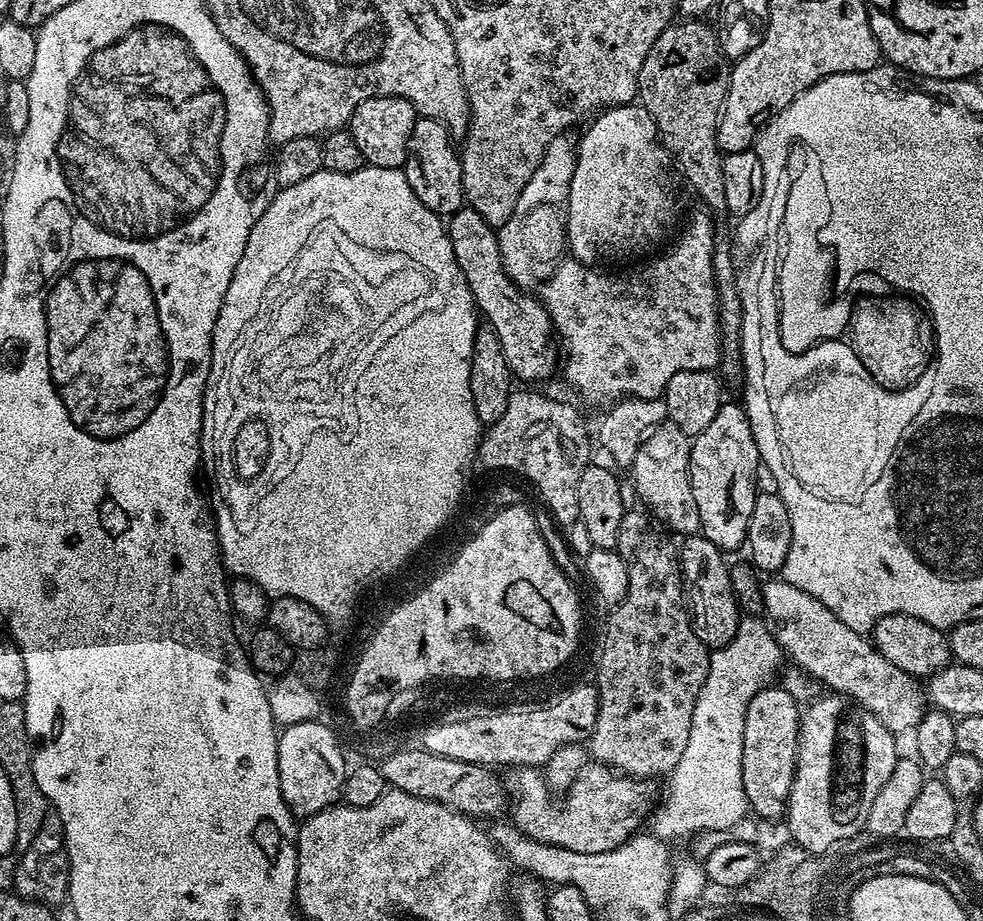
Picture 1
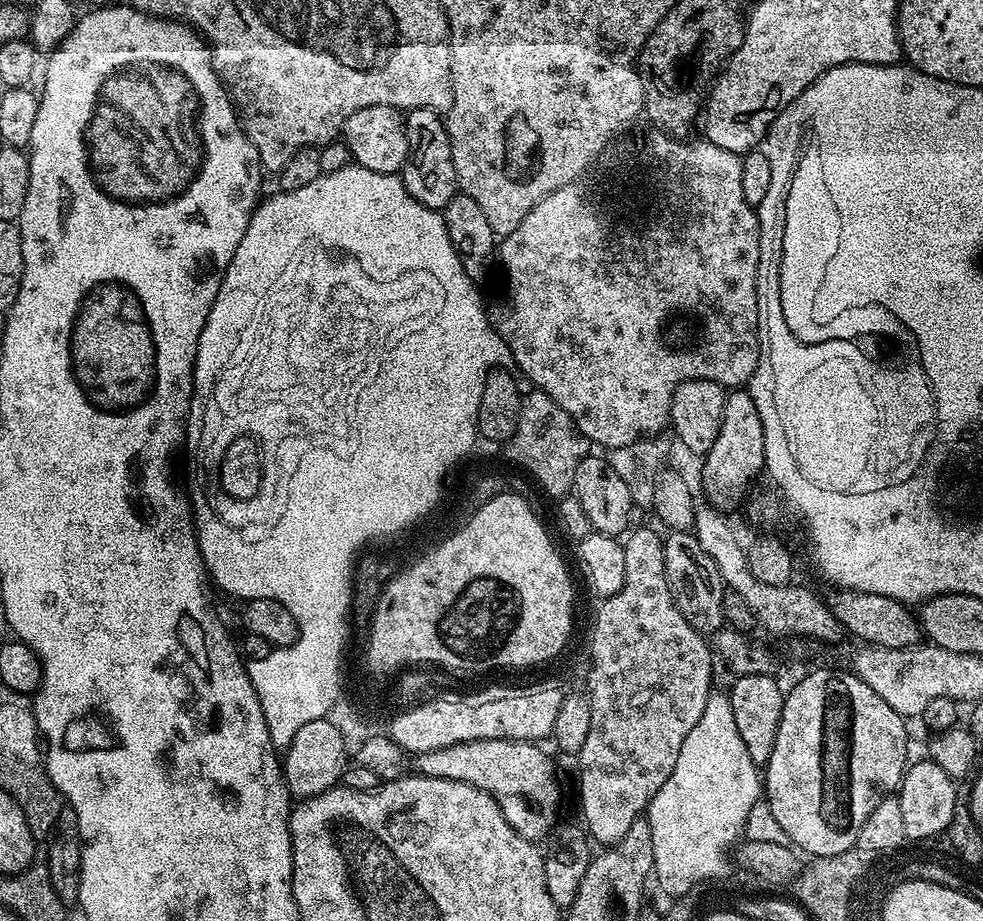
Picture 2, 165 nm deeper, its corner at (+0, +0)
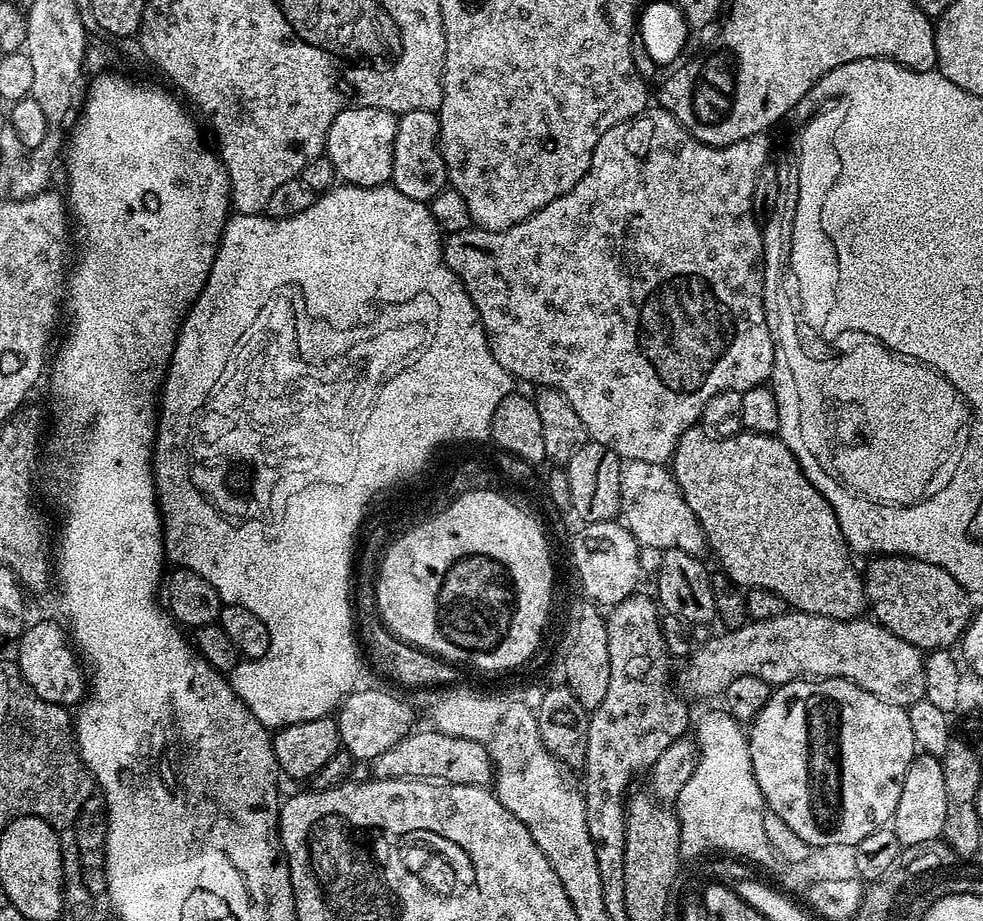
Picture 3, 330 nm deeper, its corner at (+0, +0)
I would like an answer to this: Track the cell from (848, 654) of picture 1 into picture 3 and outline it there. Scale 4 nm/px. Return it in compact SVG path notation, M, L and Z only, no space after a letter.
M629 461L621 469L620 507L624 527L632 531L636 541L645 549L677 548L686 550L691 556L700 556L705 551L702 526L687 504L674 475L665 465Z

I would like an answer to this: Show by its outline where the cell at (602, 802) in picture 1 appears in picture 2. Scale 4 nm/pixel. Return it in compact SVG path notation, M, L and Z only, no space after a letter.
M479 740L478 742L462 742L449 748L439 748L419 753L419 775L430 778L446 778L461 780L470 786L488 792L496 801L510 826L522 838L533 842L545 839L557 827L556 811L560 808L560 780L556 777L556 768L552 760L543 752L541 745L526 740Z

